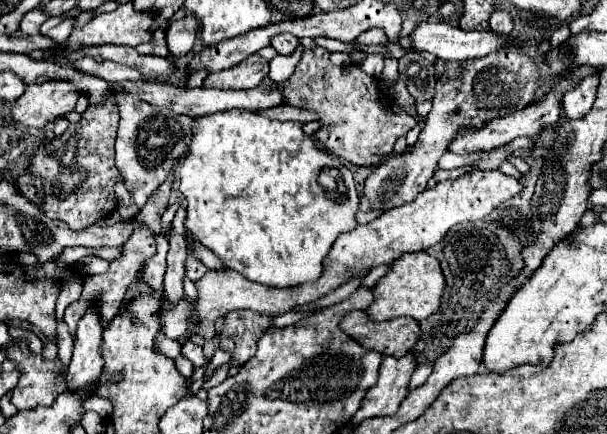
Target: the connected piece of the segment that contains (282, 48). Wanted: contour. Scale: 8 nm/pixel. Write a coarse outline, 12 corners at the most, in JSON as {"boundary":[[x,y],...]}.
{"boundary":[[289,33],[273,37],[271,45],[279,55],[291,55],[299,39]]}

